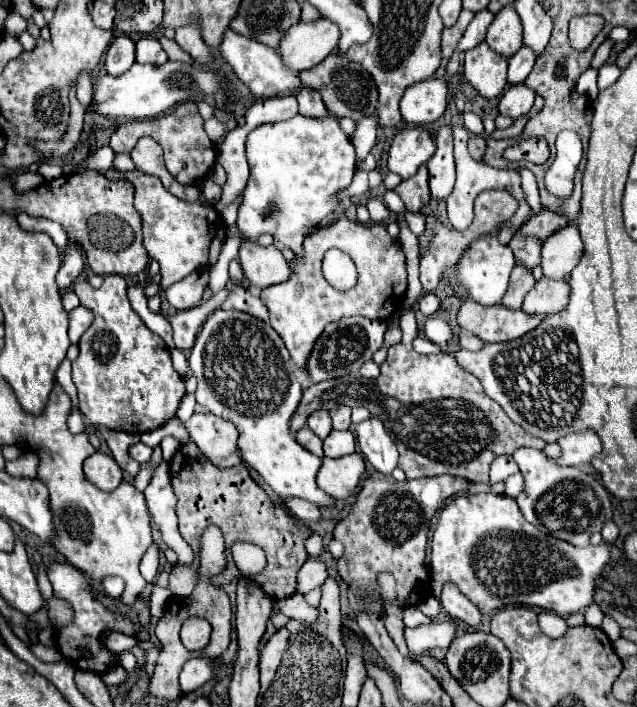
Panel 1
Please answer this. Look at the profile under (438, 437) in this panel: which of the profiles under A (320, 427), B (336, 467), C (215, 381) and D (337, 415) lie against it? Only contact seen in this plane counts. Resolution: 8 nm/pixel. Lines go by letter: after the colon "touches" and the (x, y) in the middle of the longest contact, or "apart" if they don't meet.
A: touches (314, 411)
B: apart
C: touches (294, 413)
D: touches (341, 404)

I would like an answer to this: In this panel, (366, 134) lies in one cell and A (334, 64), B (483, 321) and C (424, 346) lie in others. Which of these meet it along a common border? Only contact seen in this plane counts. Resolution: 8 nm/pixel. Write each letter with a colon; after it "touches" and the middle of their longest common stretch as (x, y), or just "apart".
A: touches (366, 117)
B: apart
C: apart

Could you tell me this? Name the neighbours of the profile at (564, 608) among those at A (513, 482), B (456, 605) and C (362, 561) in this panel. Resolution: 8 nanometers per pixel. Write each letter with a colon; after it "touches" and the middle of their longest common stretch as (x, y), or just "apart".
A: touches (509, 495)
B: touches (462, 594)
C: touches (451, 498)

